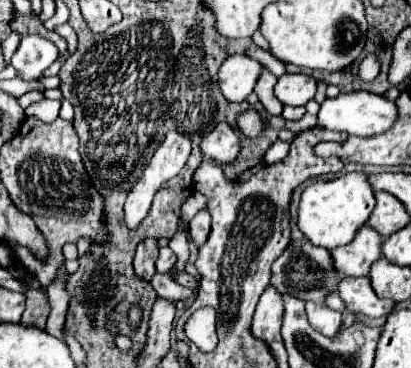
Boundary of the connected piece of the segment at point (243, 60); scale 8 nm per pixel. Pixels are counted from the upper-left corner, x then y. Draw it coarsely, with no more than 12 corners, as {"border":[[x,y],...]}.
{"border":[[231,55],[219,69],[225,99],[243,103],[263,65]]}

